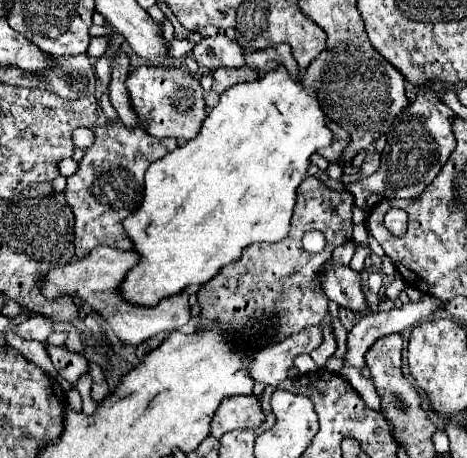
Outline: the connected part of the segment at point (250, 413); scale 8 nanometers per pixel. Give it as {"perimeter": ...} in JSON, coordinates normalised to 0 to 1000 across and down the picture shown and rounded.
{"perimeter":[[[546,860],[537,865],[495,865],[473,878],[465,908],[452,926],[452,952],[465,961],[507,934],[550,934],[567,917],[567,900]]]}

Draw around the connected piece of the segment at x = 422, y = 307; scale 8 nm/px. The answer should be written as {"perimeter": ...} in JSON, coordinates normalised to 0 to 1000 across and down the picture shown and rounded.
{"perimeter":[[[906,646],[901,659],[876,659],[876,664],[863,664],[859,672],[842,672],[833,681],[807,681],[807,686],[790,686],[790,690],[777,690],[760,712],[756,721],[747,725],[743,734],[743,769],[734,777],[734,803],[726,808],[726,821],[739,825],[769,860],[773,869],[790,882],[790,891],[799,895],[812,895],[812,865],[807,865],[807,852],[799,843],[799,834],[790,825],[777,825],[773,808],[782,803],[782,769],[794,760],[794,751],[816,738],[816,734],[829,734],[829,729],[846,729],[846,725],[863,725],[872,721],[876,712],[919,694],[919,686],[927,677],[936,677],[944,668],[944,655],[936,655],[931,646]]]}

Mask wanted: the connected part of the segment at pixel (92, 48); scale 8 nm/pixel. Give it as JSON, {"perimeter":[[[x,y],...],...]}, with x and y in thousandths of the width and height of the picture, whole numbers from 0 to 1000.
{"perimeter":[[[208,79],[208,83],[195,87],[186,118],[199,122],[199,127],[212,127],[225,109],[229,109],[229,83],[225,83],[225,79]]]}

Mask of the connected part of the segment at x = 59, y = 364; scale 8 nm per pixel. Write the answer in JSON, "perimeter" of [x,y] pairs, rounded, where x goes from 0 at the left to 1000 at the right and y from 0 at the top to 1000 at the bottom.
{"perimeter":[[[96,751],[101,760],[101,773],[105,782],[113,786],[113,799],[122,803],[122,812],[148,830],[152,838],[165,834],[165,825],[186,812],[186,786],[178,777],[169,777],[165,769],[152,769],[143,764],[139,755],[109,755],[109,751]]]}

